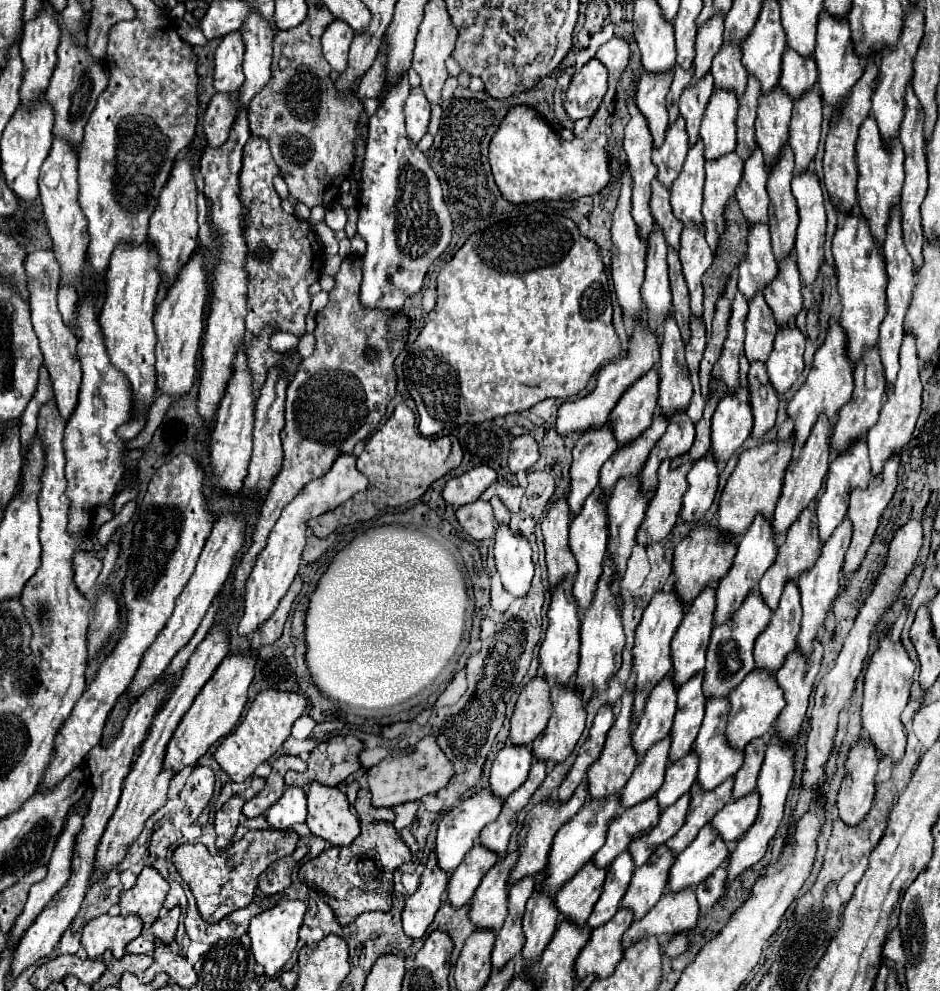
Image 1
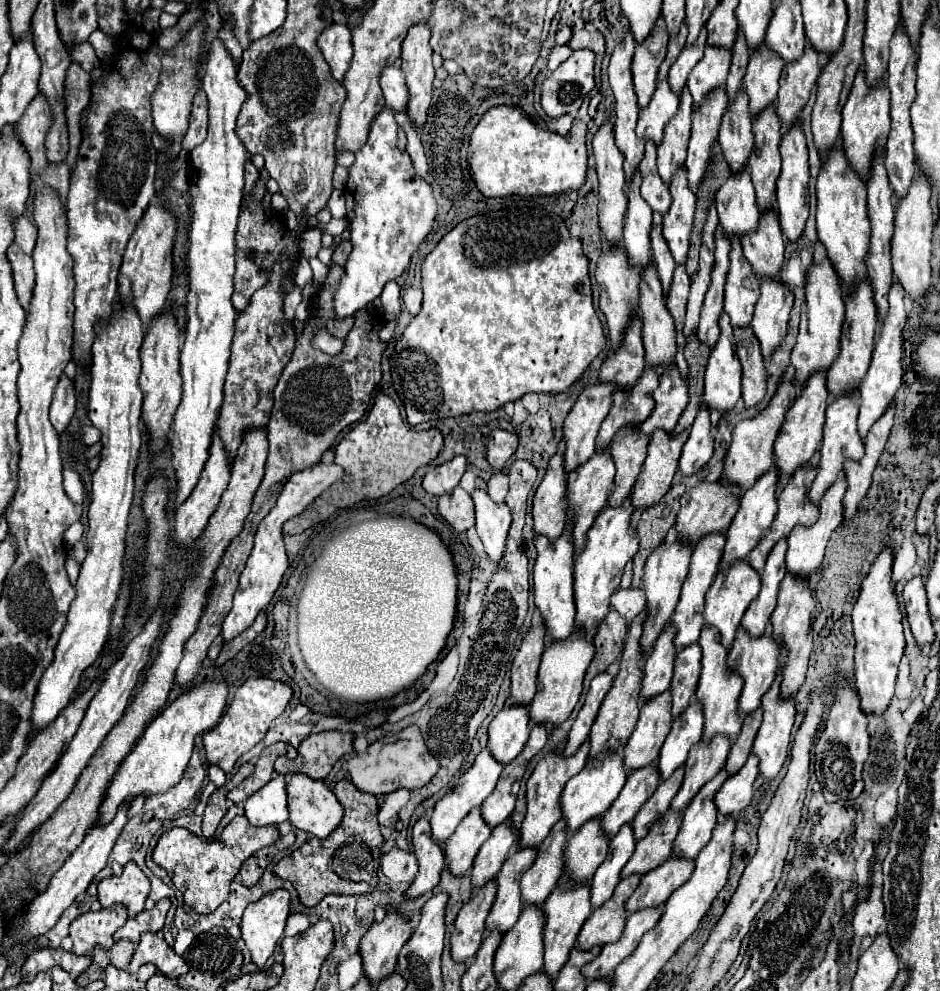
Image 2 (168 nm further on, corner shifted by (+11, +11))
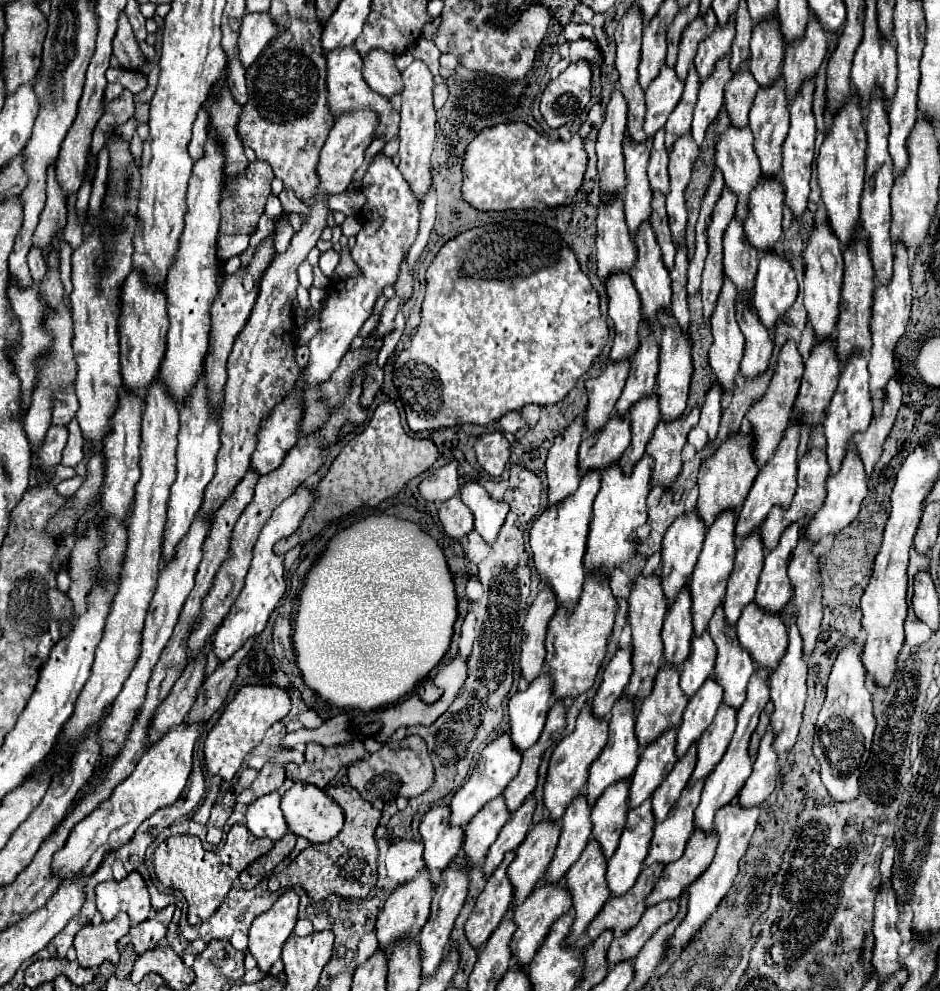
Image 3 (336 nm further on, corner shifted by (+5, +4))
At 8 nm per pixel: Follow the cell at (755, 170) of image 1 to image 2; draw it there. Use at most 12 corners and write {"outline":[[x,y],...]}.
{"outline":[[744,89],[726,107],[718,141],[732,171],[754,147]]}

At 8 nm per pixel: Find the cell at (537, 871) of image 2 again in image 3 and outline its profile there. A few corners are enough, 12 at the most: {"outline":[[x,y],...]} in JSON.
{"outline":[[586,798],[564,812],[554,858],[544,876],[560,884],[588,846],[592,832]]}

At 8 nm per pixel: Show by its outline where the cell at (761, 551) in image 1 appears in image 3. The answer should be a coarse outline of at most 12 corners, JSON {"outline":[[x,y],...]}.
{"outline":[[790,424],[738,512],[736,536],[758,530],[796,490],[800,428]]}

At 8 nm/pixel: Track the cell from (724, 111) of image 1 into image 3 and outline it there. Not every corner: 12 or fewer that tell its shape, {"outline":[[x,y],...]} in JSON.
{"outline":[[734,18],[700,42],[694,60],[700,82],[730,54]]}

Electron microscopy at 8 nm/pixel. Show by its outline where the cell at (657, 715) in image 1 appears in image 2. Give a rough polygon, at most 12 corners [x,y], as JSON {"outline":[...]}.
{"outline":[[668,623],[646,659],[642,697],[672,681],[676,629]]}

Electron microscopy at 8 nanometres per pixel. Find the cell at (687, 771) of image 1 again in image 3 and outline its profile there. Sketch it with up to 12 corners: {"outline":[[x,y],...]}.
{"outline":[[708,678],[688,700],[676,738],[678,760],[708,730],[722,688]]}

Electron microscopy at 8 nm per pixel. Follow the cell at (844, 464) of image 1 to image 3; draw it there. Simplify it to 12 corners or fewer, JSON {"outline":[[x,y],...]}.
{"outline":[[854,354],[826,410],[830,474],[870,426],[868,366]]}

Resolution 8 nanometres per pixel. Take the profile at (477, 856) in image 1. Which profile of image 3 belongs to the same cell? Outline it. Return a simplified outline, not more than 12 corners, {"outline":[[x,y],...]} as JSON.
{"outline":[[494,798],[464,826],[468,868],[480,864],[508,822],[504,798]]}

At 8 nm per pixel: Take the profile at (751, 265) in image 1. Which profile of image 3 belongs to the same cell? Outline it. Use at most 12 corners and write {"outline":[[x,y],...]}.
{"outline":[[728,128],[716,148],[736,218],[750,212],[762,172],[750,128]]}

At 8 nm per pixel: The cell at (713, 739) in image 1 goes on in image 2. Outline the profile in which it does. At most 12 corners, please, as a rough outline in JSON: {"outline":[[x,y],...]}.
{"outline":[[704,625],[702,675],[704,741],[716,733],[736,739],[744,681],[726,663],[716,627]]}

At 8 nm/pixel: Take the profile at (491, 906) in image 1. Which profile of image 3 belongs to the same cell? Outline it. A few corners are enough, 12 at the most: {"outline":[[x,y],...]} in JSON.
{"outline":[[534,798],[510,816],[490,846],[484,874],[492,876],[504,854],[516,850],[532,824]]}

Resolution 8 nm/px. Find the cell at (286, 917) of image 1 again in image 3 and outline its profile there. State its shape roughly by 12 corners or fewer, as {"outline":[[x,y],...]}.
{"outline":[[282,894],[252,922],[248,950],[264,974],[298,918],[298,894]]}

